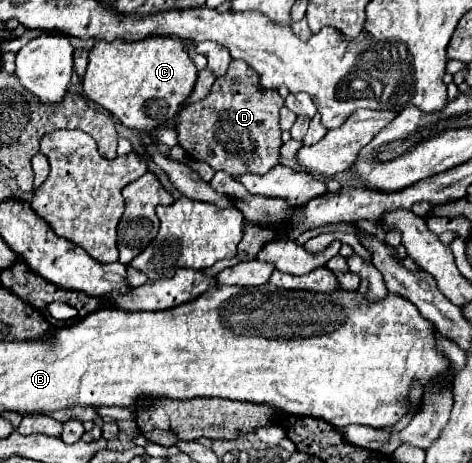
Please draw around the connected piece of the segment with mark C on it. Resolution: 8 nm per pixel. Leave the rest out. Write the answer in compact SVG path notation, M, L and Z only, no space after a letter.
M154 35L142 41L98 41L90 49L88 69L82 77L82 91L88 99L116 115L124 127L136 131L152 131L152 127L170 121L178 107L186 103L196 77L198 71L194 61L188 57L180 39Z

